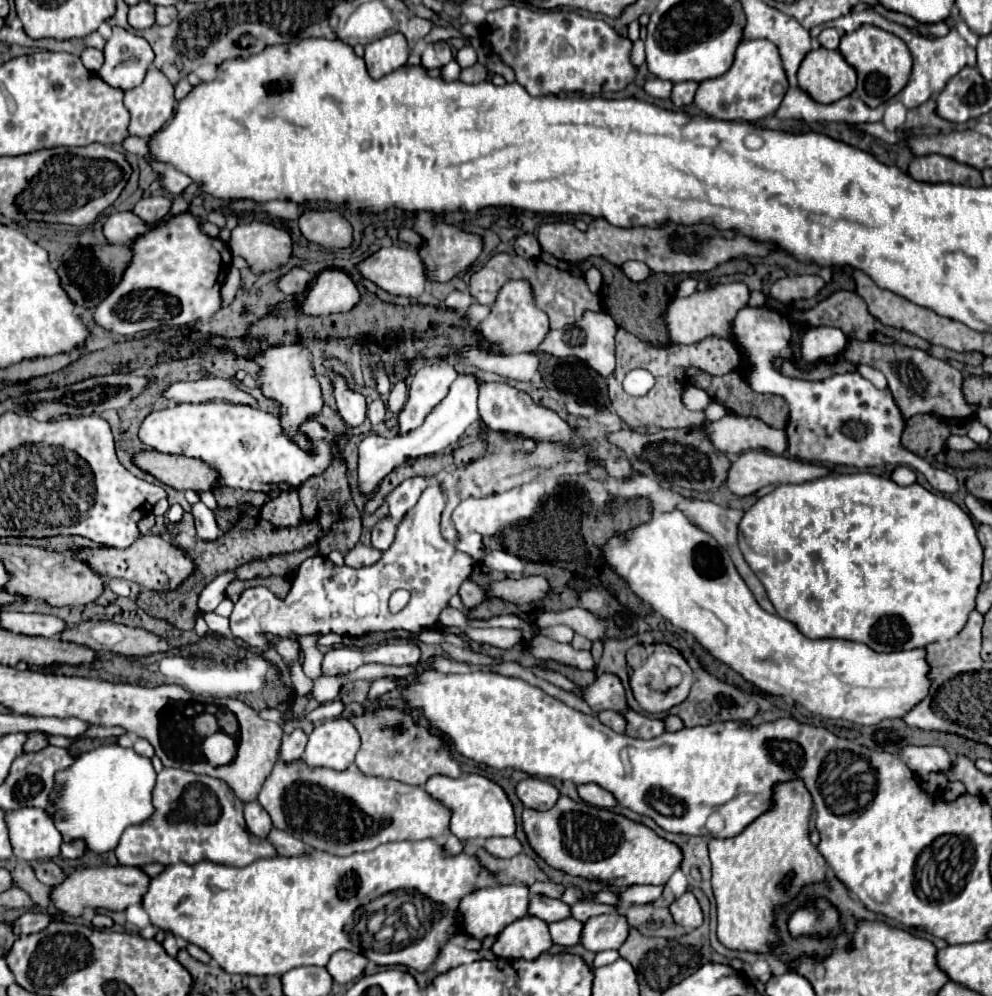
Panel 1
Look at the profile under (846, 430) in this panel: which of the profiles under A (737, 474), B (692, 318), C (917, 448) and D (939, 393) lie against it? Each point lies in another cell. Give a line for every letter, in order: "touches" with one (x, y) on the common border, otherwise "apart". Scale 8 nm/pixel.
A: touches (806, 461)
B: touches (733, 319)
C: touches (908, 449)
D: touches (896, 404)

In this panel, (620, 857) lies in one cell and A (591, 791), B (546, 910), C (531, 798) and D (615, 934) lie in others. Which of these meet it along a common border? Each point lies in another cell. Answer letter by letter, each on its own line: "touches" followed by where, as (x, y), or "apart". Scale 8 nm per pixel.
A: touches (596, 805)
B: apart
C: touches (543, 810)
D: apart

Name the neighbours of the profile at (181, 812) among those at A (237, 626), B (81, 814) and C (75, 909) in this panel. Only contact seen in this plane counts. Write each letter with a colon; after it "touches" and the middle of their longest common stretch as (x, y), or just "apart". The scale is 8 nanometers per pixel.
A: apart
B: touches (147, 819)
C: touches (130, 865)

